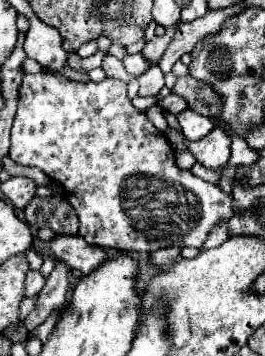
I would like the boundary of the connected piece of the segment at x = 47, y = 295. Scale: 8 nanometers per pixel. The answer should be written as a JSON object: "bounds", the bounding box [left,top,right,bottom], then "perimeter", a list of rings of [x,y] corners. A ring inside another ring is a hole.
{"bounds":[24,262,70,330],"perimeter":[[[58,262],[56,268],[52,270],[50,278],[46,280],[44,288],[36,294],[36,306],[24,320],[26,330],[34,330],[40,326],[56,306],[66,304],[66,290],[68,290],[68,272],[70,268],[64,262]]]}

